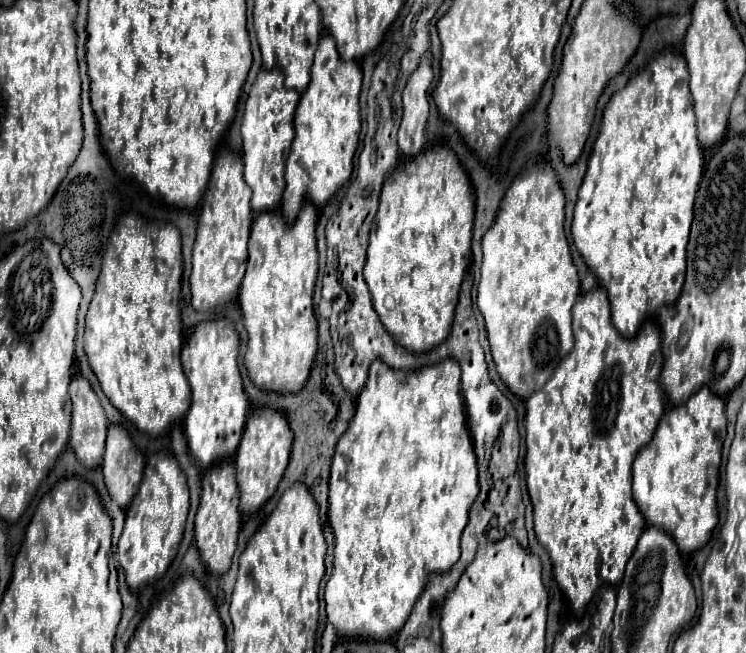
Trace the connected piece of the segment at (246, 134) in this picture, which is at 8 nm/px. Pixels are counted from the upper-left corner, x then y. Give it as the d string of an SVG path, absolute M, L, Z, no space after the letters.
M261 69L251 87L240 131L245 181L253 191L251 209L255 213L281 209L281 197L285 191L285 159L295 139L293 117L295 117L295 107L299 103L299 97L301 95L295 89L285 87L285 77L277 69L271 69L271 71Z

